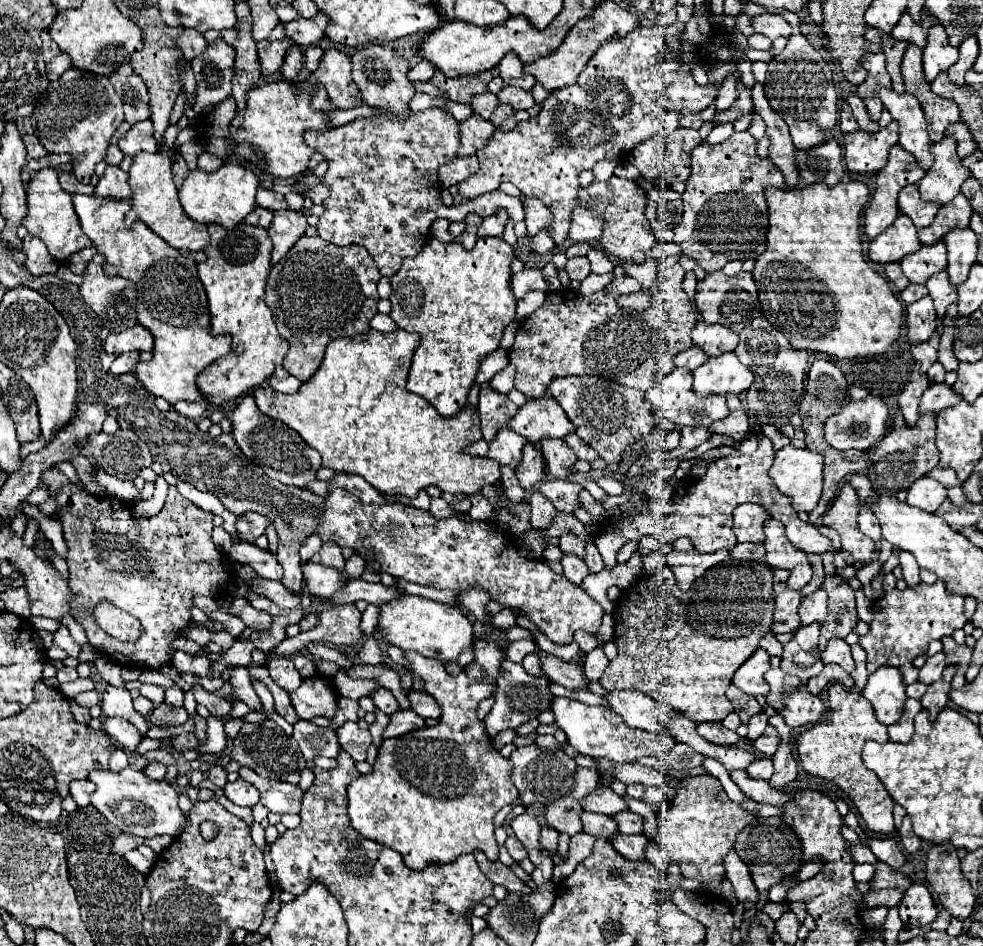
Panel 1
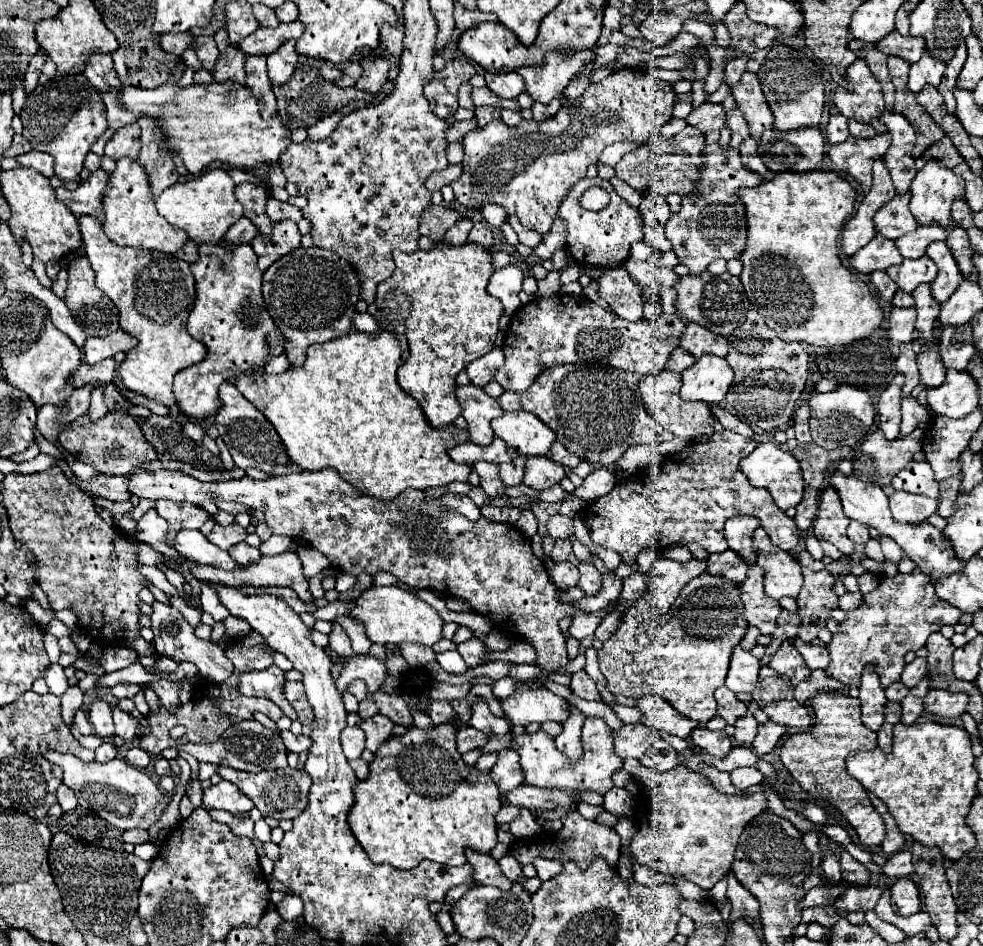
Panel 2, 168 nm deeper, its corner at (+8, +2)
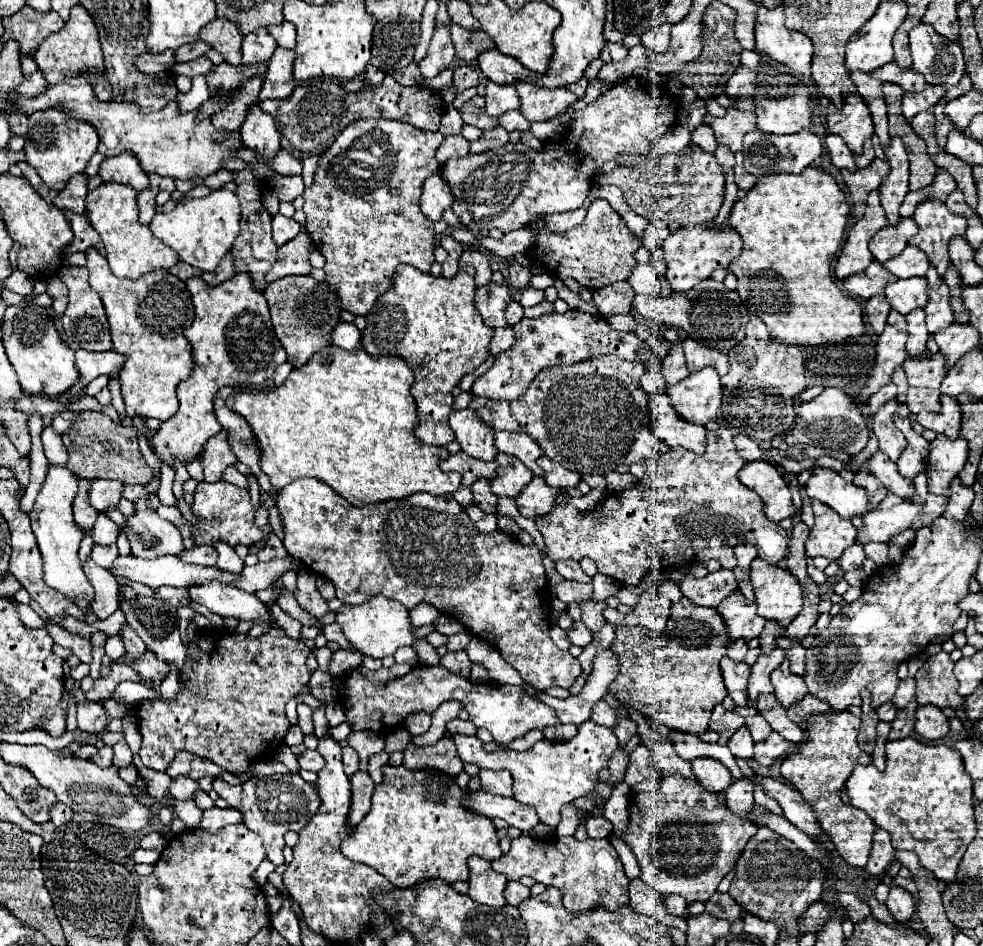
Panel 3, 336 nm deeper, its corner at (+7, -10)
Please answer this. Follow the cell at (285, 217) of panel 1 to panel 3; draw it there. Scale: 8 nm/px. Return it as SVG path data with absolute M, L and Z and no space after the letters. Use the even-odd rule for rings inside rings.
M300 232L296 238L286 242L286 246L280 246L278 260L266 274L266 282L274 282L276 278L288 274L310 274L310 262L308 262L310 250L312 250L312 238L308 236L308 232Z

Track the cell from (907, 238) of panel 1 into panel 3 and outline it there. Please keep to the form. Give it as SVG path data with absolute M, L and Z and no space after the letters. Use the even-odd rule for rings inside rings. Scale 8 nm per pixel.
M872 260L870 266L866 270L862 270L862 274L854 274L852 278L846 278L844 288L852 296L860 296L860 298L868 300L874 294L884 292L888 282L894 282L894 280L898 280L898 278L894 278L894 274L890 274L890 270L886 270L880 262Z

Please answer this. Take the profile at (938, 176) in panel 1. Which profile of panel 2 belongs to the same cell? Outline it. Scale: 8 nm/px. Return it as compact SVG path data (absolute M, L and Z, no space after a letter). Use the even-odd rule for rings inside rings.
M927 160L925 168L917 172L913 184L911 184L911 212L919 226L943 226L947 228L951 224L951 204L957 198L965 198L965 182L963 178L957 178L953 170L943 168L937 160Z

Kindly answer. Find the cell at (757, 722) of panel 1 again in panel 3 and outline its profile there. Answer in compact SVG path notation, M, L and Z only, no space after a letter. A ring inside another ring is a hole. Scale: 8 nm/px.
M742 726L740 730L734 732L734 736L728 740L728 748L736 758L744 758L750 760L754 754L754 740L750 736L750 730L746 726Z

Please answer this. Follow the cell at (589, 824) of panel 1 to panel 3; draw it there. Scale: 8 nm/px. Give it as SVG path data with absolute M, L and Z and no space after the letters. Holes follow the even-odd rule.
M520 836L512 840L512 848L506 856L492 862L492 868L498 874L506 876L508 880L532 876L536 882L560 888L564 906L570 912L586 912L596 906L616 910L618 906L628 904L630 880L626 878L620 856L608 838L606 840L586 838L584 842L580 842L574 836L554 840L534 840L530 836Z

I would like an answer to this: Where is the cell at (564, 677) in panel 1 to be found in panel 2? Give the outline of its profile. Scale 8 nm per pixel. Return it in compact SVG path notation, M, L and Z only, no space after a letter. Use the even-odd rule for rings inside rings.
M579 670L579 672L575 672L575 674L571 676L571 686L569 686L569 688L573 690L575 696L579 696L579 698L583 698L583 700L601 702L601 694L597 692L595 682L587 676L585 670Z

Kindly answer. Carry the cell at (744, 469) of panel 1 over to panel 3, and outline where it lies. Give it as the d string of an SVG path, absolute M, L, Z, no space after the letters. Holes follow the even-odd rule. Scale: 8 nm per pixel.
M720 428L716 432L708 432L706 436L706 452L694 454L686 448L670 448L666 454L662 454L658 460L646 462L648 476L640 482L636 482L632 488L610 494L598 508L590 512L578 512L572 506L562 506L566 494L560 494L556 498L556 504L550 514L536 520L536 526L540 528L544 542L546 542L546 554L556 560L580 560L580 558L592 558L598 566L598 572L618 580L620 584L632 584L636 586L646 570L663 570L668 566L680 566L680 564L696 564L706 562L710 558L718 560L722 568L732 570L737 563L731 563L732 546L748 542L756 546L758 556L766 560L768 564L778 564L786 558L788 550L788 532L780 528L776 522L770 522L764 518L762 500L754 490L742 486L738 482L738 470L744 466L744 460L740 458L734 442L732 432L726 428Z

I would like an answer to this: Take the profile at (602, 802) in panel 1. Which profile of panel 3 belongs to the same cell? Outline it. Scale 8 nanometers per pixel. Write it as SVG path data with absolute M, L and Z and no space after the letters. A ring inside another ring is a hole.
M484 790L470 792L466 798L466 806L488 818L502 818L508 822L508 826L514 826L522 832L530 832L538 824L538 814L532 806L520 804L514 798L494 796Z

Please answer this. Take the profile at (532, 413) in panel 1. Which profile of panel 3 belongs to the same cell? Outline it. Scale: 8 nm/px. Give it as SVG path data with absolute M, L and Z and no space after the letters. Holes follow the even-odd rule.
M496 432L494 440L498 452L506 452L516 456L520 462L524 462L534 474L542 476L542 468L538 468L536 460L542 456L542 448L534 442L534 438L528 438L528 434L518 432Z

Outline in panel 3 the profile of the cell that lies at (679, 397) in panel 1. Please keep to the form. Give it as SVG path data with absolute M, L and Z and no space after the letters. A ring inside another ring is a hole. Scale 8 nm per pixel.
M668 394L650 396L650 430L668 446L682 446L696 454L706 450L706 428L702 424L690 424L670 406Z

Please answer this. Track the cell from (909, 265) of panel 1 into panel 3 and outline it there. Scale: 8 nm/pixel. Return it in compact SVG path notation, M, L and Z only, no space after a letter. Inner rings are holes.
M904 278L894 280L884 290L890 306L900 314L908 314L914 308L924 308L928 302L928 282L926 278Z

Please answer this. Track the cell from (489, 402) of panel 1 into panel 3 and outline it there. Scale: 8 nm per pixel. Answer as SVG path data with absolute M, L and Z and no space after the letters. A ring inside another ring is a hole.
M472 408L454 410L450 414L450 428L462 446L462 452L480 460L494 460L498 450L494 446L494 430L486 426Z

